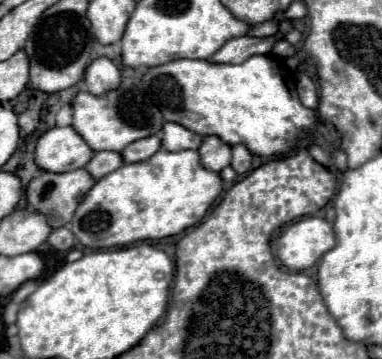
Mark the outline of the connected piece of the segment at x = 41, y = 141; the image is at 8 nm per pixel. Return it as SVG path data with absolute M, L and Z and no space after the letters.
M56 126L38 138L34 160L38 168L46 172L72 172L84 168L92 154L90 146L72 130L72 126Z

